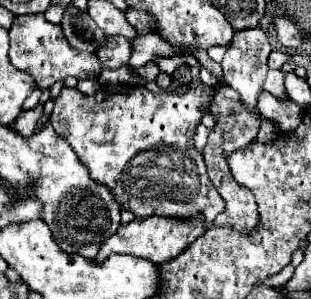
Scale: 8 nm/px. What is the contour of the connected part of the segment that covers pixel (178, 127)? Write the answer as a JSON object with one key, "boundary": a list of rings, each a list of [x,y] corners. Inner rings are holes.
{"boundary":[[[198,79],[190,81],[188,91],[182,95],[176,91],[156,95],[142,85],[116,85],[116,87],[102,87],[88,97],[82,95],[78,89],[64,87],[60,95],[54,99],[50,123],[52,127],[64,127],[60,135],[70,143],[80,161],[88,167],[90,177],[98,183],[108,185],[116,201],[126,209],[132,209],[136,217],[164,215],[164,217],[186,219],[204,213],[206,223],[212,225],[214,217],[224,211],[224,201],[210,183],[202,153],[196,151],[192,141],[196,127],[200,125],[200,119],[204,115],[202,105],[206,105],[208,113],[212,99],[214,99],[214,87],[208,87]]]}

